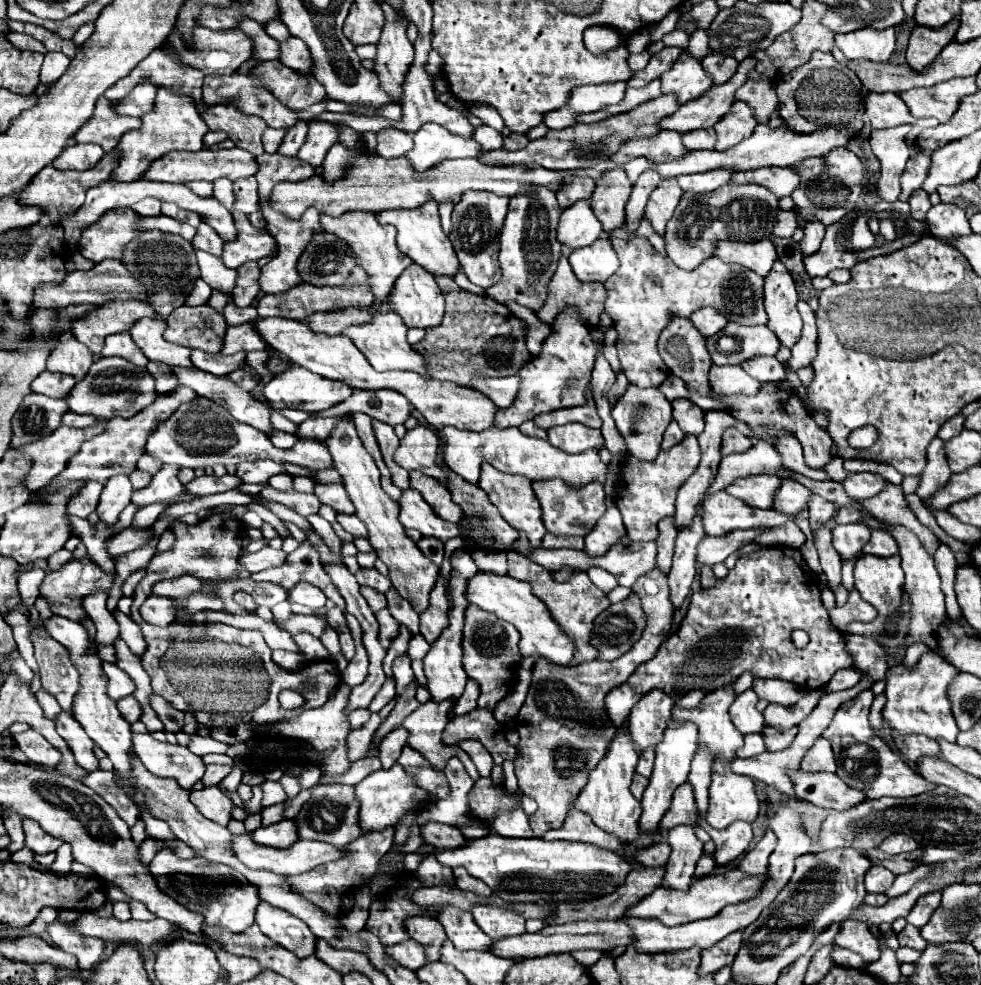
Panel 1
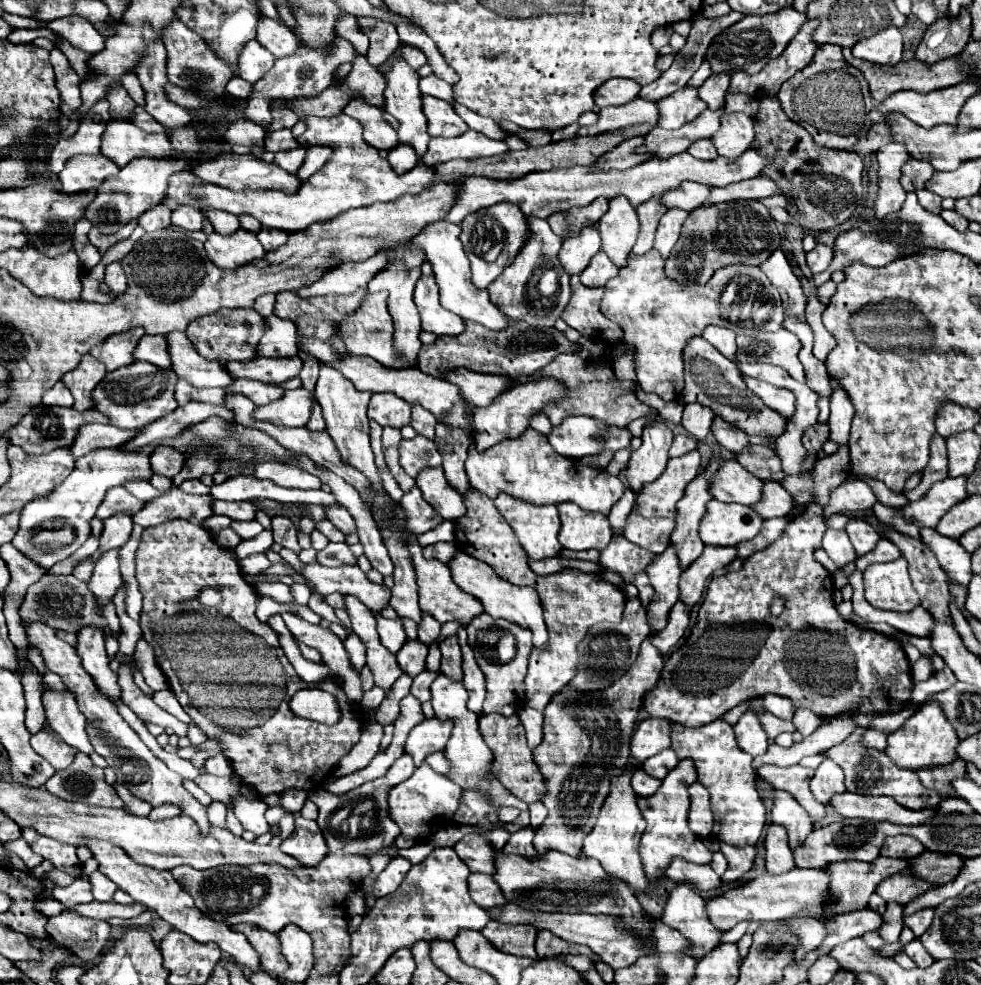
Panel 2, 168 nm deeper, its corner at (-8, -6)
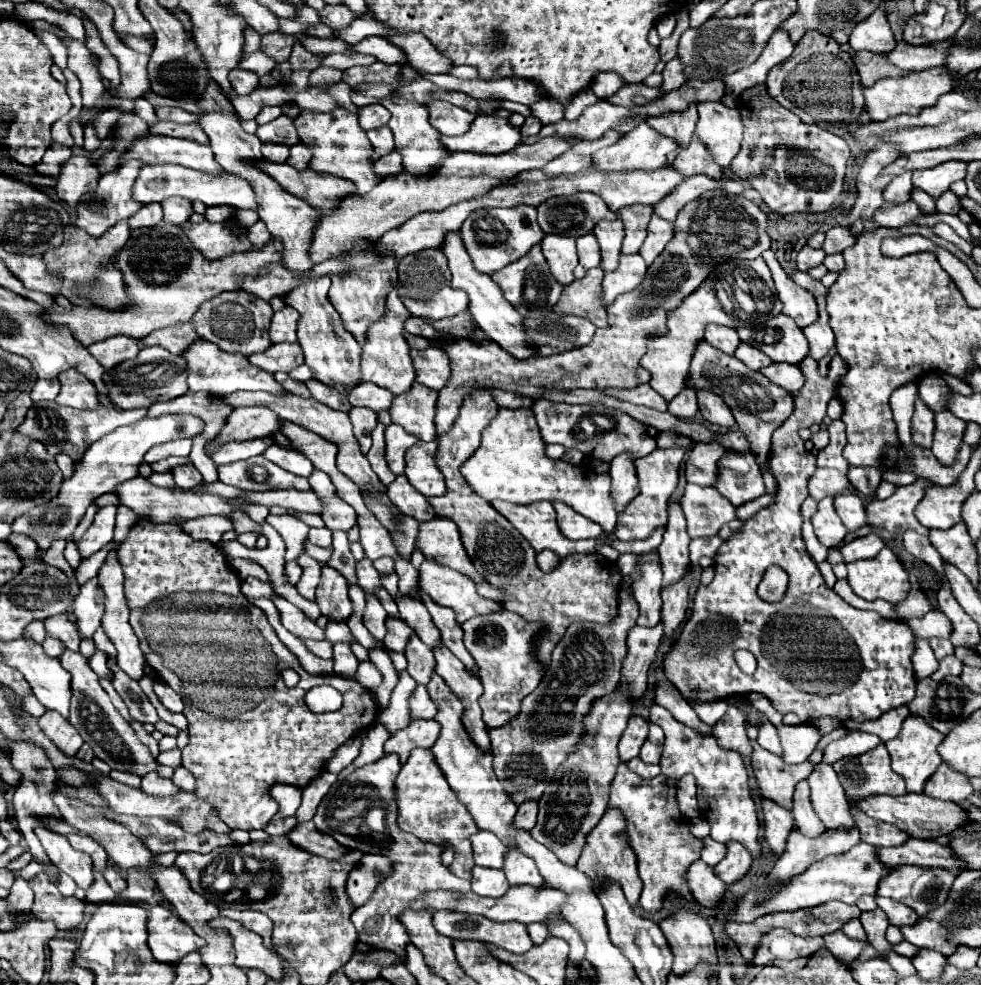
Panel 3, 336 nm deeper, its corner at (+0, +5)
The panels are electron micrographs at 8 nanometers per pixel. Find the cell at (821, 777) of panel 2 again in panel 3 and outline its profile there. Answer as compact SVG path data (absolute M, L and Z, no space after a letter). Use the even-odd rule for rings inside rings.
M820 763L808 777L810 783L810 801L824 823L826 829L852 829L854 819L850 813L850 801L838 781L838 775L834 775L834 769L830 765Z

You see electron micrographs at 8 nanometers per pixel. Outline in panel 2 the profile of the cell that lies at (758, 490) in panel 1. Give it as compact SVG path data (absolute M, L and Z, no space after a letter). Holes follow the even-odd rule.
M724 460L718 476L714 476L714 498L720 502L736 502L754 506L762 500L764 482L742 468L736 460Z

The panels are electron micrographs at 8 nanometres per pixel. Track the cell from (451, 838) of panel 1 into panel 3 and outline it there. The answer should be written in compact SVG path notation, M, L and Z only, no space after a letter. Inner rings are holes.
M478 831L472 839L472 847L474 847L474 863L476 865L502 869L508 847L496 835L490 835L490 831Z

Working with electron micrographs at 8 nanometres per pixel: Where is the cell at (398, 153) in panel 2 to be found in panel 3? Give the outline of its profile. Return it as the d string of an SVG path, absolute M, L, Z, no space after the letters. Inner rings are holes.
M392 151L390 155L384 155L374 163L374 173L382 179L390 177L390 175L400 175L402 171L404 171L402 155L398 155L398 151Z

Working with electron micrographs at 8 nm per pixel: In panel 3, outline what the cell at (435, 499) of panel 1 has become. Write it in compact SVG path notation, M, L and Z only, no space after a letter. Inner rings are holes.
M418 441L406 451L406 477L426 497L446 493L444 475L436 469L434 463L434 451L436 441L430 443Z

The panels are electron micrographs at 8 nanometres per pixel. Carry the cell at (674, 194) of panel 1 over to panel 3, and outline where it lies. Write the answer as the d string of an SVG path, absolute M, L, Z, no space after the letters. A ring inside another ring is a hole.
M656 215L652 217L648 225L648 237L640 249L640 255L644 257L646 265L652 265L652 261L664 251L666 243L672 239L672 233L674 233L672 223L666 223L664 219L658 219Z

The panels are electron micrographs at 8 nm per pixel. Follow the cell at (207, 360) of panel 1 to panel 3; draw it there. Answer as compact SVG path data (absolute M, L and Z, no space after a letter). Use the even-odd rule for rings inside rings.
M274 343L268 351L250 355L248 359L268 373L290 373L294 367L302 365L302 349L298 343Z

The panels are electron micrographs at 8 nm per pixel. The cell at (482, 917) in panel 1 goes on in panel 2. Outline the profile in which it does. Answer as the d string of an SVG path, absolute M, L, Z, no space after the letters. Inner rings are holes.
M490 920L482 934L502 952L516 954L516 956L536 956L534 940L536 940L536 928L530 924L502 924L498 920Z

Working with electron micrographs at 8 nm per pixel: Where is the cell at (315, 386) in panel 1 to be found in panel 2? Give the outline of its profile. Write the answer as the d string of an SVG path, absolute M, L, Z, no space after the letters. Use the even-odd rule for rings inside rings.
M306 388L286 390L282 398L258 408L258 418L270 418L270 422L282 422L284 426L304 426L310 420L314 406L314 392Z

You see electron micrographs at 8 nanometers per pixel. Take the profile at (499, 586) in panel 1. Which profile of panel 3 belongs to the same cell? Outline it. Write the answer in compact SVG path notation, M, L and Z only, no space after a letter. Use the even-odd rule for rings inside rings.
M434 517L432 521L418 523L416 547L422 551L424 559L434 559L436 563L456 569L458 573L470 577L476 583L476 589L482 597L502 601L502 591L490 587L490 583L486 583L486 579L482 579L478 571L474 571L474 565L470 563L470 557L462 547L460 533L454 521L446 517Z

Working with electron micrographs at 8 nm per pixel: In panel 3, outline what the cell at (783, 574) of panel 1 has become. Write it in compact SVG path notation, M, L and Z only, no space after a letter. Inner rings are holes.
M806 357L806 359L800 363L800 367L802 367L802 371L806 371L806 387L802 387L802 391L796 395L796 409L794 409L794 413L792 413L792 415L774 431L774 435L772 435L772 447L770 447L770 461L768 461L768 467L770 467L770 473L772 473L774 479L776 479L776 495L774 495L774 499L772 499L772 503L770 503L768 507L764 507L764 509L760 509L756 515L752 515L752 517L750 517L738 531L734 531L734 535L732 535L730 539L726 539L726 541L720 545L720 549L716 551L716 555L714 555L714 581L712 581L710 585L706 585L706 587L698 587L698 593L696 593L696 597L694 597L692 615L690 615L690 619L684 623L682 633L680 633L680 637L678 637L678 641L676 641L676 645L674 645L674 649L666 655L666 659L664 659L664 671L666 671L666 677L668 677L668 679L672 681L672 685L682 693L682 697L684 697L686 701L716 701L716 699L736 697L736 695L760 693L760 695L764 695L764 697L770 699L772 707L774 707L778 713L784 715L784 713L790 713L790 711L792 711L792 713L796 713L802 721L814 721L814 719L820 719L820 717L838 717L840 721L852 719L852 721L862 723L862 721L868 721L868 719L878 719L882 713L886 713L886 711L890 711L890 709L894 709L894 707L898 707L898 705L908 705L908 703L914 699L914 693L916 693L916 677L914 677L914 667L912 667L912 653L914 653L914 649L916 649L916 647L914 647L916 637L914 637L912 629L910 629L902 619L888 619L888 617L882 617L882 615L878 615L878 613L874 613L874 611L860 611L860 609L854 609L852 605L848 605L844 599L840 599L840 597L836 595L836 591L830 589L830 587L824 583L824 579L822 579L822 575L820 575L820 571L818 571L814 559L812 559L812 557L808 555L808 551L806 551L804 539L802 539L802 535L800 535L800 527L802 527L800 505L802 505L802 501L808 497L808 479L810 479L810 475L816 471L816 465L814 465L814 463L816 463L816 457L814 457L812 453L806 451L804 441L798 437L798 431L800 431L802 427L810 427L812 423L822 423L822 419L826 417L826 405L828 405L828 401L830 401L832 397L836 397L836 385L834 385L834 381L822 379L822 377L818 375L818 363L816 363L812 357ZM774 563L780 565L782 569L788 569L788 577L790 577L786 595L784 595L784 599L782 599L780 603L768 603L768 601L760 599L758 593L756 593L756 587L758 587L758 583L762 581L764 569L770 567L770 565L774 565ZM736 649L748 649L748 651L756 657L758 669L754 671L754 675L744 675L744 673L738 669L738 665L736 665L736 661L734 661L734 651L736 651Z

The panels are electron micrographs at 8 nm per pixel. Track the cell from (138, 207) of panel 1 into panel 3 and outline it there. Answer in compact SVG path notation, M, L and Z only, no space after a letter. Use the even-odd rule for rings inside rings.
M152 203L142 207L138 213L134 213L128 219L128 225L130 229L140 229L140 227L154 227L160 221L162 221L162 207L160 203Z

